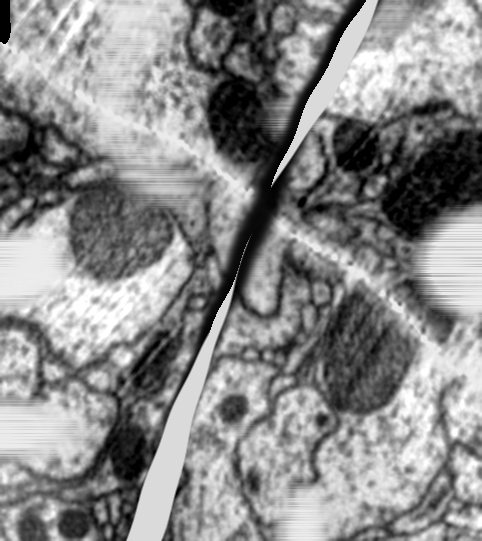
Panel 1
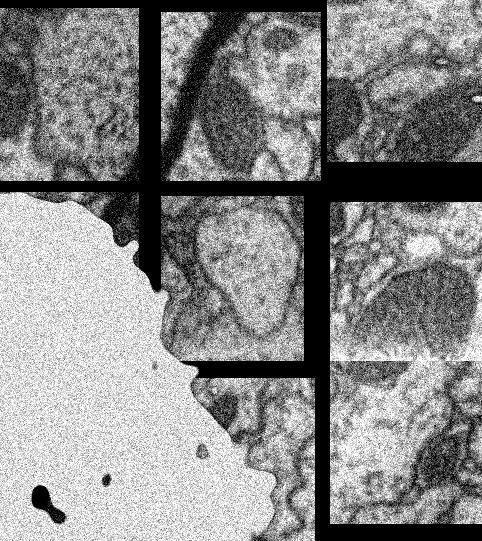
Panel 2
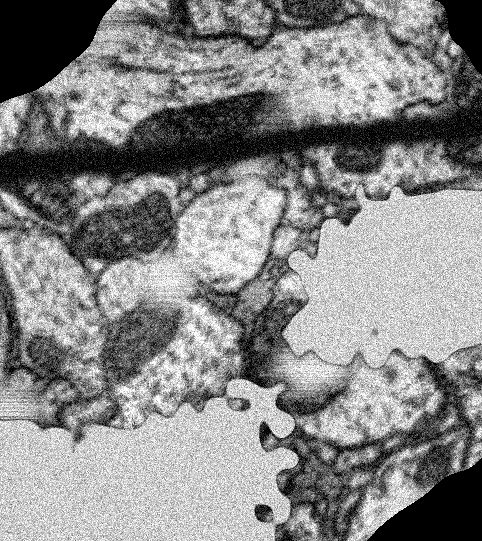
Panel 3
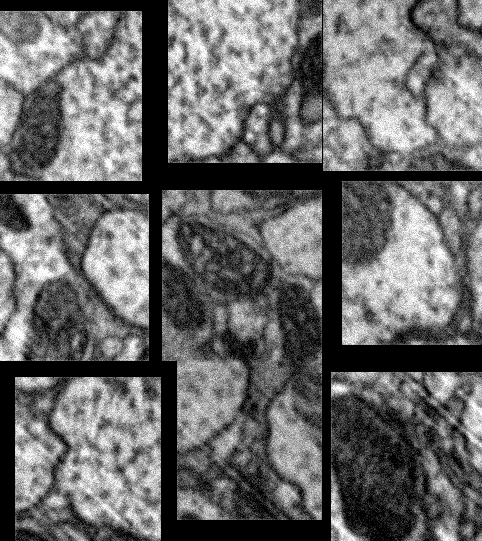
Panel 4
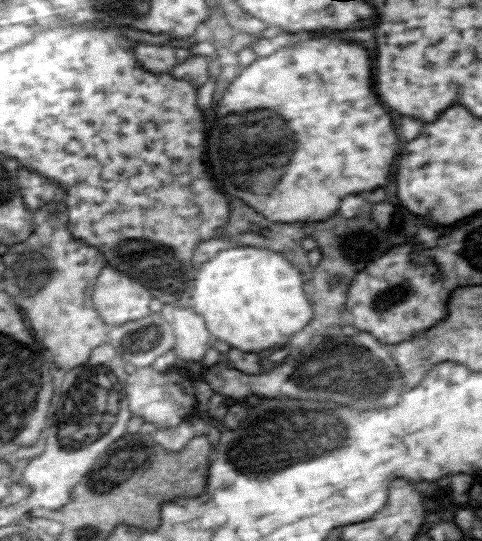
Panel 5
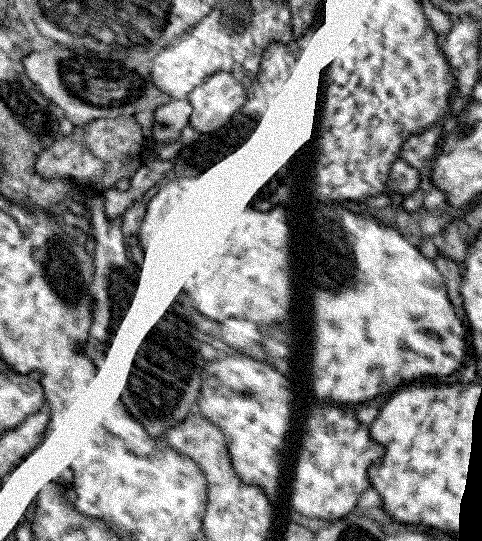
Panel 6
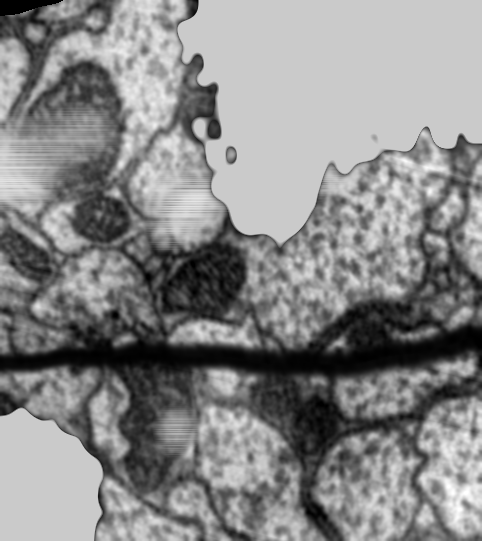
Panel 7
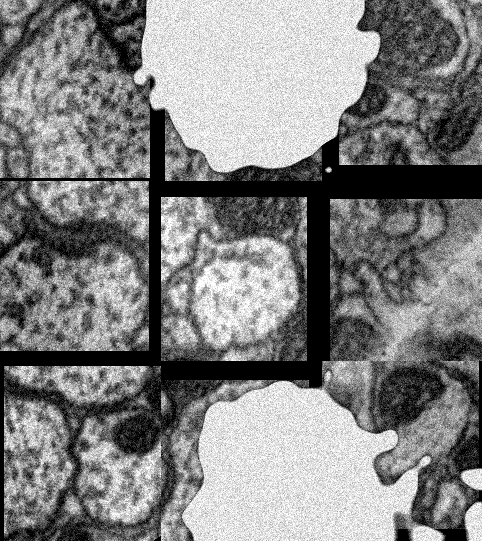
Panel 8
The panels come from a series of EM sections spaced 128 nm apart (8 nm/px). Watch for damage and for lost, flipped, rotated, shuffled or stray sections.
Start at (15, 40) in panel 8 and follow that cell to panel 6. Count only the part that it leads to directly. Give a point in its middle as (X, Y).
(461, 47)

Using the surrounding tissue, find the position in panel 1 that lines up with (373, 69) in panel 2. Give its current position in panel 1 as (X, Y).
(390, 118)

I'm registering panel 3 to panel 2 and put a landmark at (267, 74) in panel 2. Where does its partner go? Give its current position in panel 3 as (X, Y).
(69, 339)

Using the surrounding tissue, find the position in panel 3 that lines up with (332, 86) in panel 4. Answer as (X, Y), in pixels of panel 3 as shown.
(346, 19)

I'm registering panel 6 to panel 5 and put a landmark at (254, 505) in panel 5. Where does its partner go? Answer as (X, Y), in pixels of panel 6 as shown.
(0, 248)

